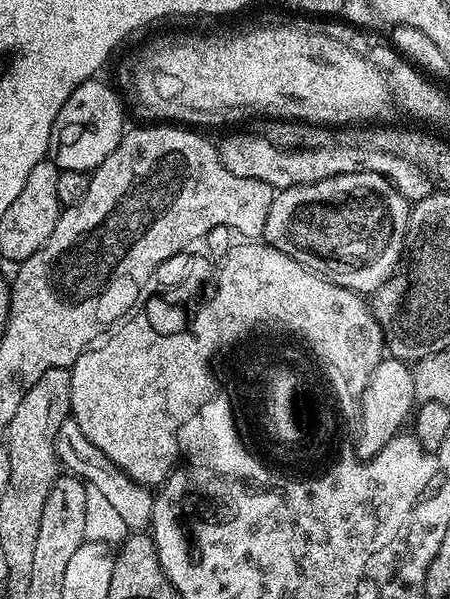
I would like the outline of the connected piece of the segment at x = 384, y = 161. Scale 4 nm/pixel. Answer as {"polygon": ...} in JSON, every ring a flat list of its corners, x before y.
{"polygon":[[228,135,218,143,218,150,222,165,226,165,226,169,230,169,234,177,262,181,276,191,284,191,288,187,298,185,310,185,326,177,355,171,377,171,379,175,389,179,410,201,426,199,434,191,433,180,410,160,392,156,390,153,371,151,365,145,316,147,313,151,283,151,278,144,271,143,260,135]]}

